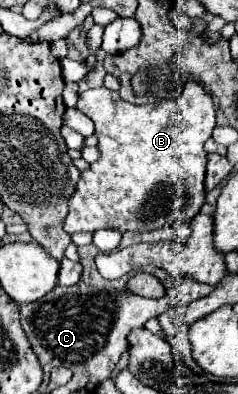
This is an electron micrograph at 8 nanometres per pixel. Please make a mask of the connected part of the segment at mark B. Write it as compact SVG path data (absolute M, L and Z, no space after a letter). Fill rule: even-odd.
M188 81L176 99L164 99L154 105L132 105L124 101L116 91L106 87L88 89L80 93L76 107L88 115L96 125L98 151L100 157L94 161L78 179L76 193L68 201L68 217L64 221L66 233L78 231L98 231L98 229L118 229L124 231L152 231L174 221L184 223L198 215L204 205L204 175L206 175L206 151L204 143L216 127L214 103L208 93Z

